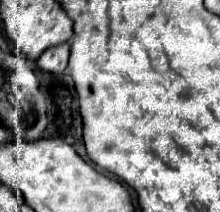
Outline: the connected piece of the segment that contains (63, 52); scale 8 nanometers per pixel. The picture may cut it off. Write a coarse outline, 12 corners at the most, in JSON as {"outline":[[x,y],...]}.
{"outline":[[69,43],[45,51],[41,73],[61,75],[69,61]]}

